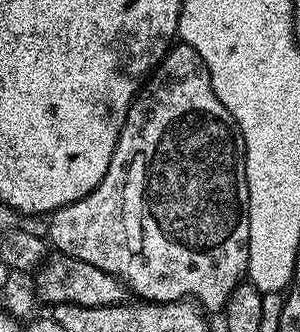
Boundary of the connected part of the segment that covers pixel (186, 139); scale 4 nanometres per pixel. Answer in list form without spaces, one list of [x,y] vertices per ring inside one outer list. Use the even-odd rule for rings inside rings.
[[[185,42],[172,46],[163,56],[162,63],[155,68],[153,74],[143,84],[138,95],[131,100],[131,108],[123,122],[121,133],[117,137],[117,145],[113,149],[113,157],[109,161],[109,169],[105,169],[105,177],[85,197],[73,201],[69,205],[59,207],[50,212],[51,235],[49,243],[56,252],[64,255],[74,255],[76,259],[85,261],[89,265],[97,265],[97,269],[105,269],[105,273],[115,275],[123,280],[128,288],[136,291],[140,300],[148,303],[178,303],[180,301],[194,301],[200,308],[208,312],[222,312],[226,308],[229,297],[235,287],[247,273],[247,242],[249,241],[249,213],[247,212],[247,182],[243,180],[242,156],[231,163],[231,167],[211,167],[207,175],[199,175],[199,131],[235,131],[230,116],[223,111],[223,107],[215,102],[217,93],[213,89],[209,77],[207,62]]]

